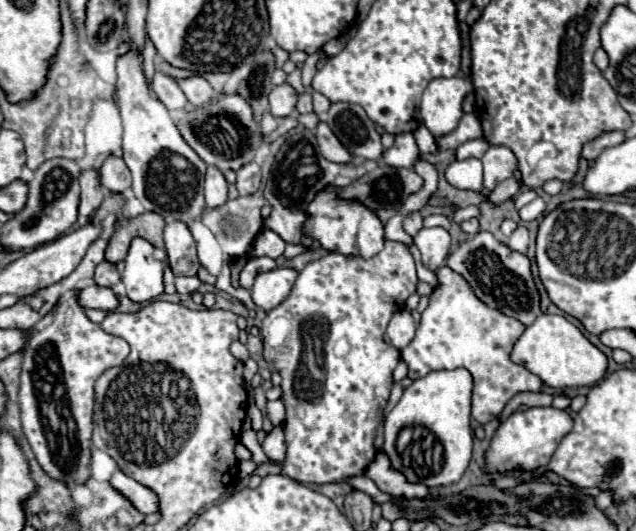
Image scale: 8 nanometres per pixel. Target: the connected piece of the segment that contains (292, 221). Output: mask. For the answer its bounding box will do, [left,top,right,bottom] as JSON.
[265,129,365,251]

